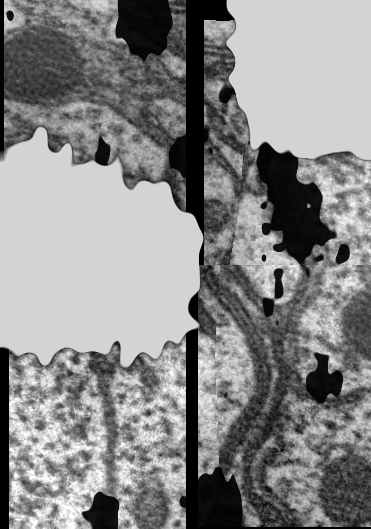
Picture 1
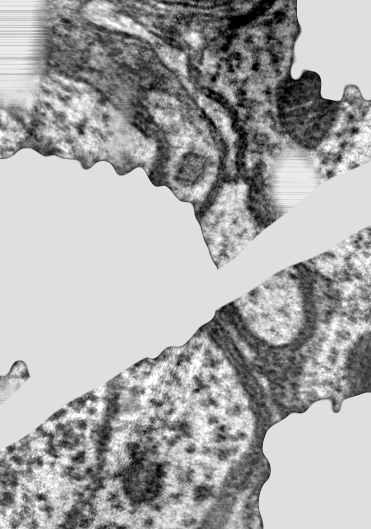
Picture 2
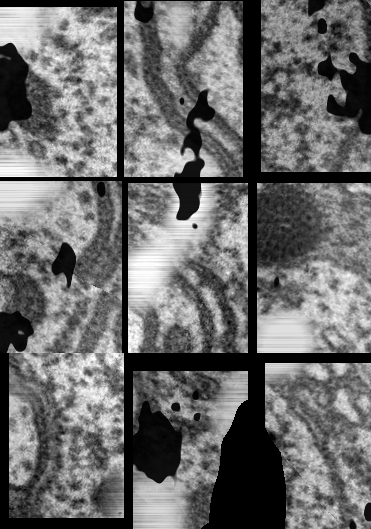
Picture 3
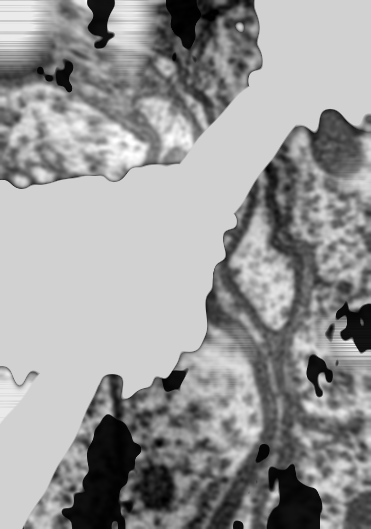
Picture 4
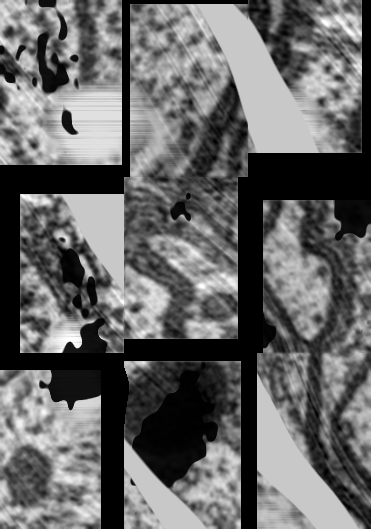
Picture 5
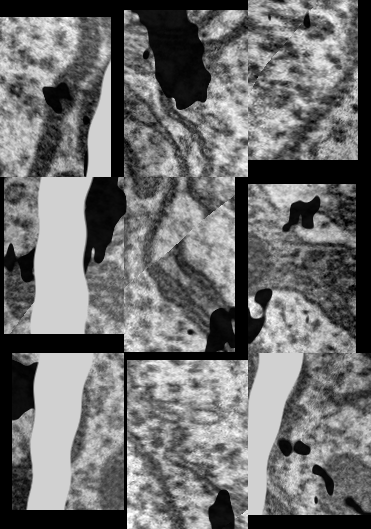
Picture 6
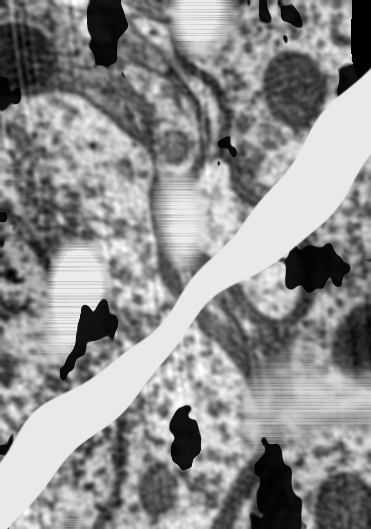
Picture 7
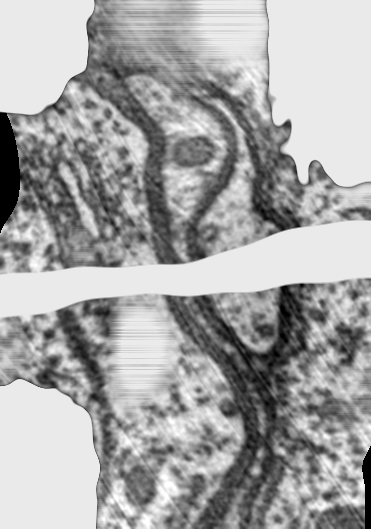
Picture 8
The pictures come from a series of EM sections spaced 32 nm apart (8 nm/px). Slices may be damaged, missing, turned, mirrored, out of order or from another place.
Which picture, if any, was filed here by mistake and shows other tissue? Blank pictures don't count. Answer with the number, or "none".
none

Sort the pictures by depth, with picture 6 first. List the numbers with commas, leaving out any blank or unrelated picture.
6, 7, 2, 1, 4, 3, 5, 8

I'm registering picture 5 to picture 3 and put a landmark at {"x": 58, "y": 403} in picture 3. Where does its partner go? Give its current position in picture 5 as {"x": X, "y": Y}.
{"x": 359, "y": 263}

